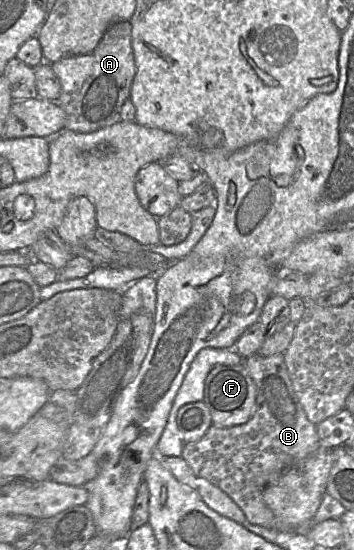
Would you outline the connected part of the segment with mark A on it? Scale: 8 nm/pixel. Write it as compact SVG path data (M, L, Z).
M130 21L114 23L107 29L91 53L67 57L51 64L52 70L61 84L61 95L56 102L66 114L66 130L91 133L113 125L120 120L121 107L130 97L132 82L136 74L131 35Z

